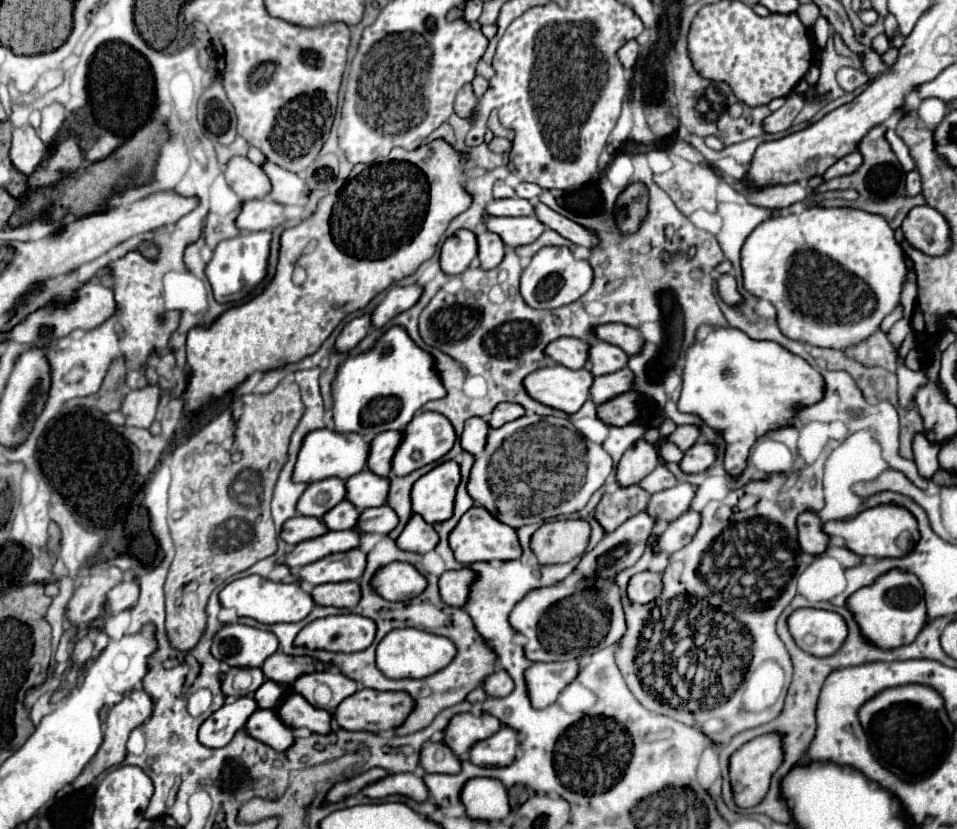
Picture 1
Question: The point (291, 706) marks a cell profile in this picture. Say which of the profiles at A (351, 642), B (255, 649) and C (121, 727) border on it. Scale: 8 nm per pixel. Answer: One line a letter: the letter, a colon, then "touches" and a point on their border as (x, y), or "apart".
A: apart
B: apart
C: apart

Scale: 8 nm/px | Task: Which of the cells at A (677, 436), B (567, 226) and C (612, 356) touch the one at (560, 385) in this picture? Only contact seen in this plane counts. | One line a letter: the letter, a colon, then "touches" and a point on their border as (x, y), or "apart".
A: apart
B: apart
C: touches (590, 371)

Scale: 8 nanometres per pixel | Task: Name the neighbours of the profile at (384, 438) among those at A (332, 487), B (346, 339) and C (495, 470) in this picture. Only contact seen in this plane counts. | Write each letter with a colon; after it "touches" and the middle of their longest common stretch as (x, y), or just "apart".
A: apart
B: apart
C: apart

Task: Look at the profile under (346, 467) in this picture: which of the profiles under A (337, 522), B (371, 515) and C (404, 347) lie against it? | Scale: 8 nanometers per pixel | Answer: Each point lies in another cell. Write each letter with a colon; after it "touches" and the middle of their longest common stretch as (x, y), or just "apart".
A: apart
B: apart
C: touches (350, 432)

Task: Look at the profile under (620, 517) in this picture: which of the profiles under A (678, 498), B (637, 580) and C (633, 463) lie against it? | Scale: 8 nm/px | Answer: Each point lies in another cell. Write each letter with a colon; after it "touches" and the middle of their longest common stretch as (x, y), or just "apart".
A: touches (648, 502)
B: apart
C: touches (628, 485)

